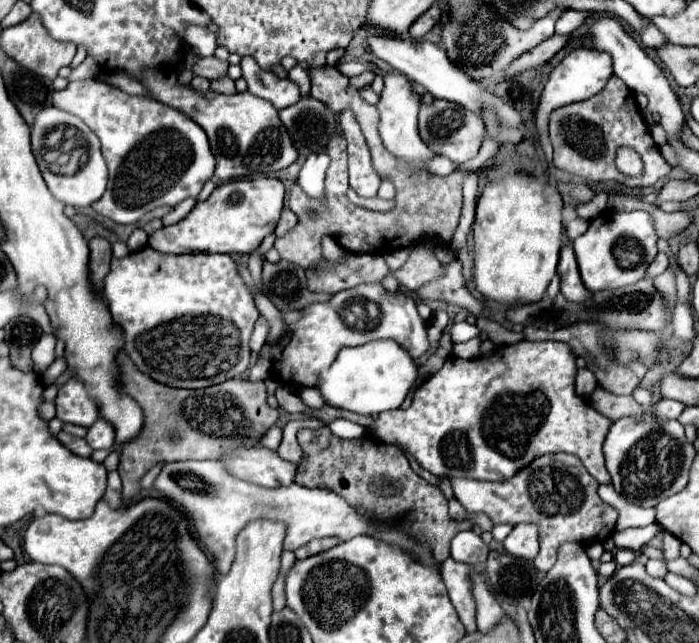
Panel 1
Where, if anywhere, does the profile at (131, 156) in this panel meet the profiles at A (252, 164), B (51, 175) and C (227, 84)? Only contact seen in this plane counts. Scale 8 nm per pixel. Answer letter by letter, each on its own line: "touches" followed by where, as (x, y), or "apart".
A: touches (194, 122)
B: touches (98, 140)
C: apart

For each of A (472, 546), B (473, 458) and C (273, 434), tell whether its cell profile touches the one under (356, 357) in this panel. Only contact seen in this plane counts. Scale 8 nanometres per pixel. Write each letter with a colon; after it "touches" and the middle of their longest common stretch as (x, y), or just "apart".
A: apart
B: touches (389, 410)
C: apart

